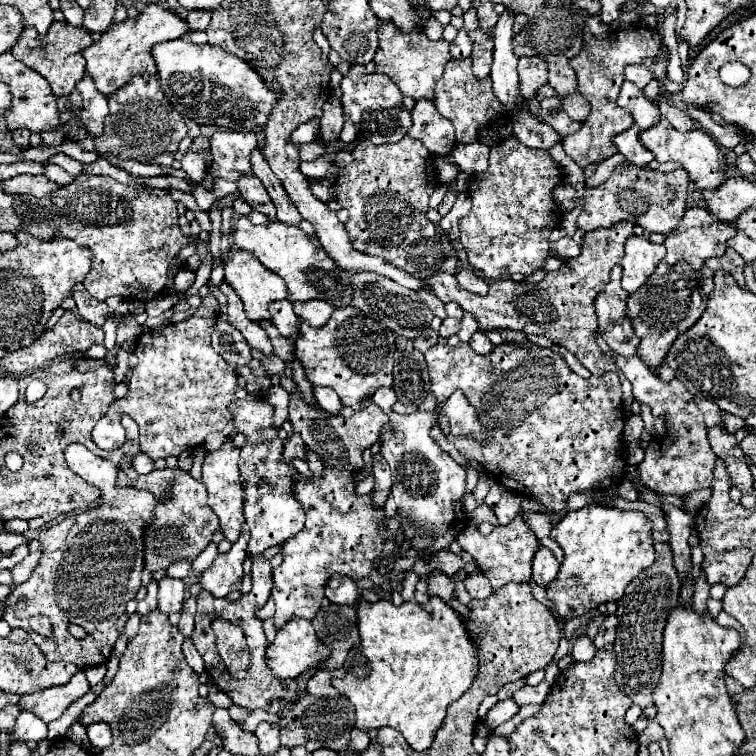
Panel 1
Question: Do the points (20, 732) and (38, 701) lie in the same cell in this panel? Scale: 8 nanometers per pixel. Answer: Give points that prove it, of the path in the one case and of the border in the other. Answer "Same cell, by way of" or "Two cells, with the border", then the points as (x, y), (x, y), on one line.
Two cells, with the border (21, 710), (30, 710), (31, 712), (33, 712), (33, 714), (35, 714), (35, 716), (38, 716), (41, 720), (43, 720), (45, 724), (48, 724)

